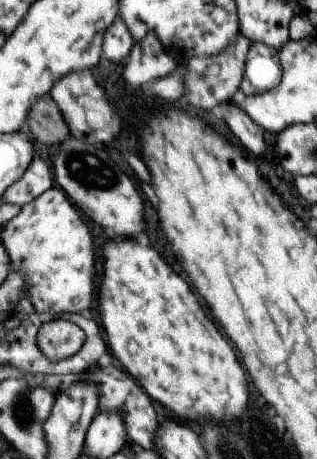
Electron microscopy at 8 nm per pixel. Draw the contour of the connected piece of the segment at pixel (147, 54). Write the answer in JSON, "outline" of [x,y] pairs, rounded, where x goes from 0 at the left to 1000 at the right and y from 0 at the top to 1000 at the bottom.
{"outline":[[[464,70],[438,92],[423,92],[388,144],[388,170],[413,192],[438,192],[470,174],[527,166],[558,139],[514,109],[495,78]]]}

